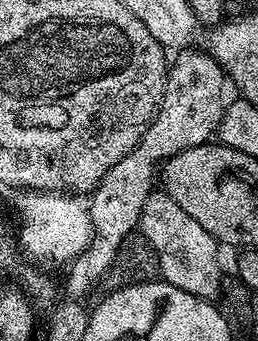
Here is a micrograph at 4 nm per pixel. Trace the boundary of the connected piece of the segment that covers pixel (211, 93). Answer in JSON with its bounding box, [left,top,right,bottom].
[64,48,226,292]

